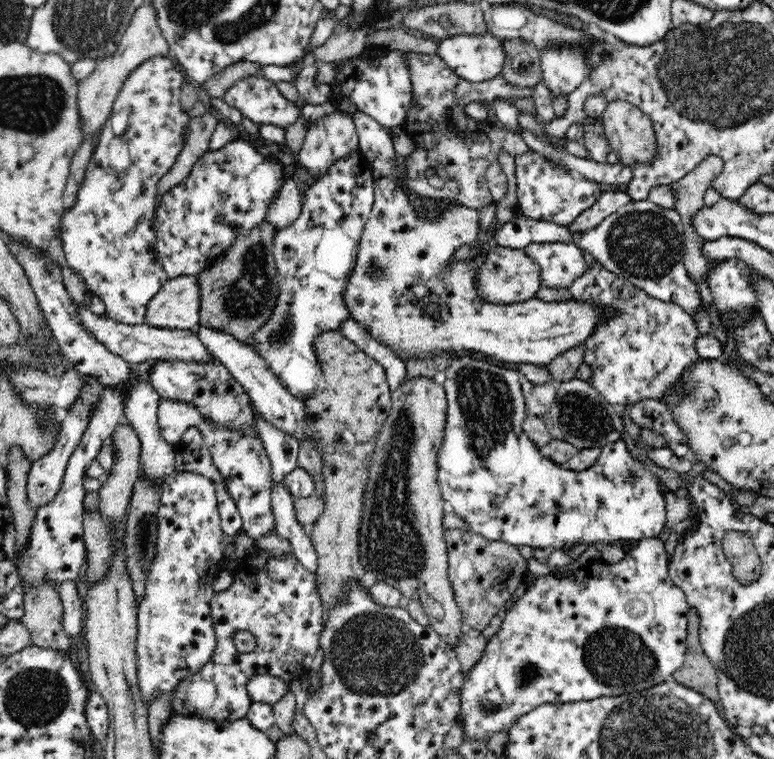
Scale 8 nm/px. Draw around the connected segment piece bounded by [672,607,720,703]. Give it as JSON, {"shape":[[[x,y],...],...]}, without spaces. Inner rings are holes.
{"shape":[[[688,610],[687,651],[682,666],[672,674],[672,679],[682,686],[699,691],[713,703],[720,700],[717,689],[717,670],[710,662],[699,639],[699,616]]]}

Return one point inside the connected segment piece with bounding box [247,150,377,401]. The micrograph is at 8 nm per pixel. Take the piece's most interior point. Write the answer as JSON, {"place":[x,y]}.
{"place":[314,257]}

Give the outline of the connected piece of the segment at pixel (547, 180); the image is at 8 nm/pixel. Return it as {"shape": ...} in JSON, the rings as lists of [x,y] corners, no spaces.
{"shape":[[[528,149],[516,156],[517,207],[518,214],[527,218],[547,220],[559,226],[569,226],[580,214],[596,204],[602,189],[596,181],[591,181],[573,171],[566,170],[544,155]]]}

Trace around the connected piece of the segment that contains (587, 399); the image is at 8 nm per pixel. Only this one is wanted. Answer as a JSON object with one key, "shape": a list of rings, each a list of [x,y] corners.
{"shape":[[[574,378],[556,384],[557,395],[542,419],[552,439],[569,442],[578,450],[604,448],[608,443],[624,440],[623,405],[610,404],[589,381]]]}

